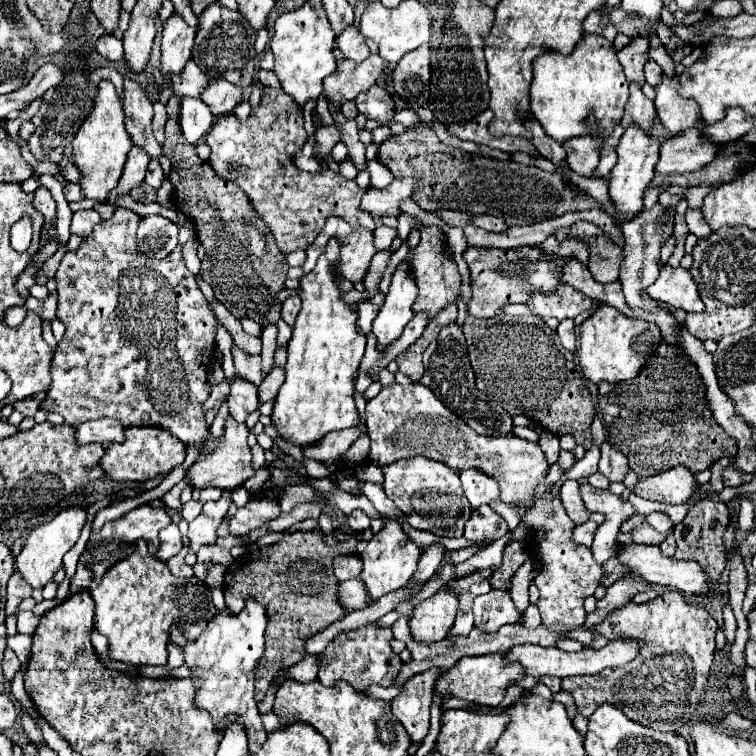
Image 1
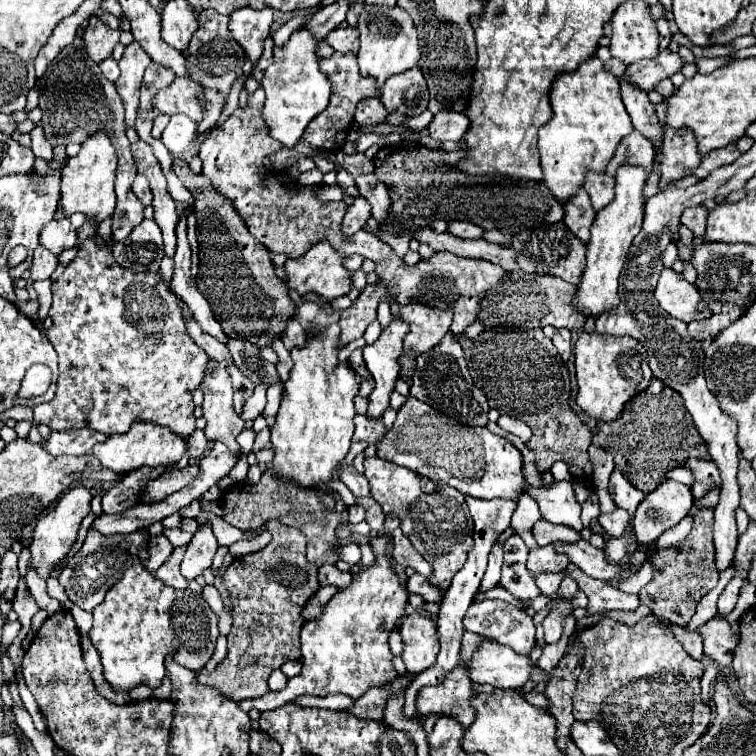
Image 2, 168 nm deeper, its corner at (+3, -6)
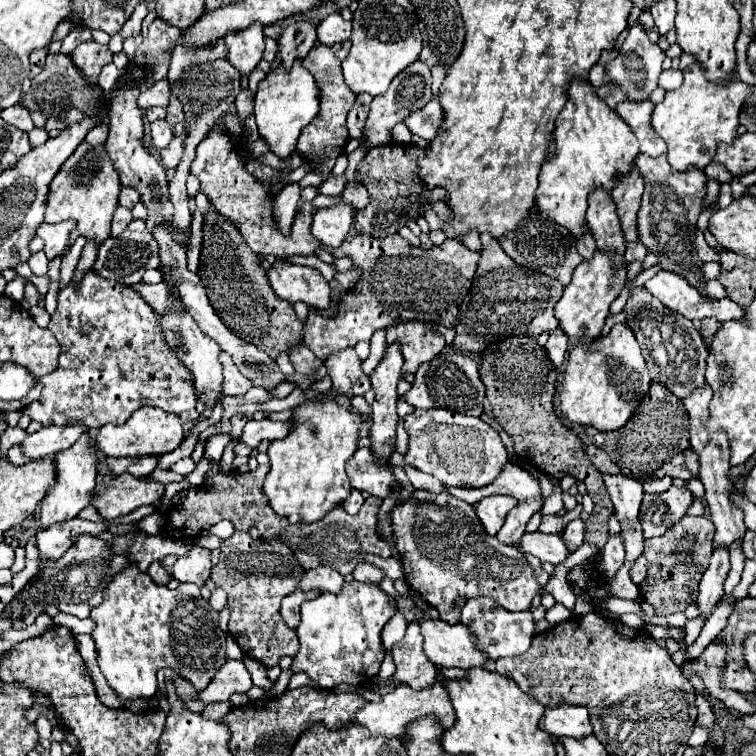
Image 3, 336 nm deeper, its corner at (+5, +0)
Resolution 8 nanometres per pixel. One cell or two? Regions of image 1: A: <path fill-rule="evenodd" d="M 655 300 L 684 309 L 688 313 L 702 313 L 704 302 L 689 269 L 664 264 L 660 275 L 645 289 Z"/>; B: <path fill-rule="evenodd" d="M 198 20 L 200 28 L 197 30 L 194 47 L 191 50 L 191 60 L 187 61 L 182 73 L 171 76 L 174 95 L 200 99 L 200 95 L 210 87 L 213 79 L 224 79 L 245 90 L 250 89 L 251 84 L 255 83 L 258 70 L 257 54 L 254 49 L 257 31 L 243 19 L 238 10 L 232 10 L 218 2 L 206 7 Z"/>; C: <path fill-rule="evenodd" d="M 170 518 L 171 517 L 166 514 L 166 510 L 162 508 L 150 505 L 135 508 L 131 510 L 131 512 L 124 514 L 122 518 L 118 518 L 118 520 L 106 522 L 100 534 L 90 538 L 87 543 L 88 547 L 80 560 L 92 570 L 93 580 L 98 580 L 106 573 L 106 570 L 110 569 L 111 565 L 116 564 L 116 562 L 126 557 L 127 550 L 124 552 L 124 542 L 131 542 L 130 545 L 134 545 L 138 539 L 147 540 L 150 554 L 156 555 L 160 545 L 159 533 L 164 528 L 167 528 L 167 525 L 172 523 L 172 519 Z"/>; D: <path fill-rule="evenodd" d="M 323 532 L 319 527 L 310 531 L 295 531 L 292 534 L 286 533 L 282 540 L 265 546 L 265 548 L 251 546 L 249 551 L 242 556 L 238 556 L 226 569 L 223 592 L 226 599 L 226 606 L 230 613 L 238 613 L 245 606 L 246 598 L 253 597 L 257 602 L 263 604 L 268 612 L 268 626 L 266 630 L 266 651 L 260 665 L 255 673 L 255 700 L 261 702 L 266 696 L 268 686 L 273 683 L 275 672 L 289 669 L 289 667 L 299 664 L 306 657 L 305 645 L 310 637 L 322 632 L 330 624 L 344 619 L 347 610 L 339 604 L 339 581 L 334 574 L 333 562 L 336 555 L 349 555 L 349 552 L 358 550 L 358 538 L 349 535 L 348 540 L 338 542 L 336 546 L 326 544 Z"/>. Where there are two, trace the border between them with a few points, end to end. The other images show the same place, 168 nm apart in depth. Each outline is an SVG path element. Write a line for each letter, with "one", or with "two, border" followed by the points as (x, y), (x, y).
A: one
B: two, border (191, 60), (202, 70), (213, 78)
C: one
D: one

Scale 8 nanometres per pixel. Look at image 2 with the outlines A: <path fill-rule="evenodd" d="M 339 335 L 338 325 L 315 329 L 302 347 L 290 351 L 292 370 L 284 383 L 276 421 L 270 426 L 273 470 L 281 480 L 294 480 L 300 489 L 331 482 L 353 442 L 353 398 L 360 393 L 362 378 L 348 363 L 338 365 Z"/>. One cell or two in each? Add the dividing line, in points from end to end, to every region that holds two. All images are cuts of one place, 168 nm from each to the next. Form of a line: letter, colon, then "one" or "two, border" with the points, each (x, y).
A: one

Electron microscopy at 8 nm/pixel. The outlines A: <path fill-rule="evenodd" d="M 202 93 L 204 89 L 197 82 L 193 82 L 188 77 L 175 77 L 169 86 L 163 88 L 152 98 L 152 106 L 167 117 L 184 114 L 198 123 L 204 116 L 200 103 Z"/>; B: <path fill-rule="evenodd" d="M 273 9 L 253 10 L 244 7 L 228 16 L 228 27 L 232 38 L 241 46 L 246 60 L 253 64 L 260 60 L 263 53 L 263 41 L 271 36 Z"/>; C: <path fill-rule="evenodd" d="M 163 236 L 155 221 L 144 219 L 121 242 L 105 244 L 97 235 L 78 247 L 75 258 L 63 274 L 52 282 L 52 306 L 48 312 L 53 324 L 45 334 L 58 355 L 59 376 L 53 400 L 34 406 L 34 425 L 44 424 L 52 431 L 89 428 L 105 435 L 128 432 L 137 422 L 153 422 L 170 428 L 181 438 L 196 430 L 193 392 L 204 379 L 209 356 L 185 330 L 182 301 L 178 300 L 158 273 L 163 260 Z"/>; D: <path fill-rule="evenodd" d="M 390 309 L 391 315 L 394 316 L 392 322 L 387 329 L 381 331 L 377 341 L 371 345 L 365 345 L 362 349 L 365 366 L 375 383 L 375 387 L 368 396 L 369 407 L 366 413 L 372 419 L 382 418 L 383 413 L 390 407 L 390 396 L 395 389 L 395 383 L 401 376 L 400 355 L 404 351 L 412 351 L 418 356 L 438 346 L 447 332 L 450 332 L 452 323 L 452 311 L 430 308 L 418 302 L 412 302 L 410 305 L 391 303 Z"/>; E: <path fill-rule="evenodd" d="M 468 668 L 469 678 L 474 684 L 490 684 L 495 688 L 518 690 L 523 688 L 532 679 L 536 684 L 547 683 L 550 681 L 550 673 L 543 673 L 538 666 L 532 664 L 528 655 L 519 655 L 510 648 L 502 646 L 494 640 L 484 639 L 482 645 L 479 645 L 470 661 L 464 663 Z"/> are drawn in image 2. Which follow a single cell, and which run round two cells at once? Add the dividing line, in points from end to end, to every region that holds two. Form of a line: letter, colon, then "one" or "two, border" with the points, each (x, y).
A: one
B: one
C: two, border (111, 244), (111, 255), (123, 268), (136, 272), (155, 271), (157, 273)
D: two, border (394, 317), (398, 317), (407, 325), (407, 332), (403, 339), (404, 350)
E: one

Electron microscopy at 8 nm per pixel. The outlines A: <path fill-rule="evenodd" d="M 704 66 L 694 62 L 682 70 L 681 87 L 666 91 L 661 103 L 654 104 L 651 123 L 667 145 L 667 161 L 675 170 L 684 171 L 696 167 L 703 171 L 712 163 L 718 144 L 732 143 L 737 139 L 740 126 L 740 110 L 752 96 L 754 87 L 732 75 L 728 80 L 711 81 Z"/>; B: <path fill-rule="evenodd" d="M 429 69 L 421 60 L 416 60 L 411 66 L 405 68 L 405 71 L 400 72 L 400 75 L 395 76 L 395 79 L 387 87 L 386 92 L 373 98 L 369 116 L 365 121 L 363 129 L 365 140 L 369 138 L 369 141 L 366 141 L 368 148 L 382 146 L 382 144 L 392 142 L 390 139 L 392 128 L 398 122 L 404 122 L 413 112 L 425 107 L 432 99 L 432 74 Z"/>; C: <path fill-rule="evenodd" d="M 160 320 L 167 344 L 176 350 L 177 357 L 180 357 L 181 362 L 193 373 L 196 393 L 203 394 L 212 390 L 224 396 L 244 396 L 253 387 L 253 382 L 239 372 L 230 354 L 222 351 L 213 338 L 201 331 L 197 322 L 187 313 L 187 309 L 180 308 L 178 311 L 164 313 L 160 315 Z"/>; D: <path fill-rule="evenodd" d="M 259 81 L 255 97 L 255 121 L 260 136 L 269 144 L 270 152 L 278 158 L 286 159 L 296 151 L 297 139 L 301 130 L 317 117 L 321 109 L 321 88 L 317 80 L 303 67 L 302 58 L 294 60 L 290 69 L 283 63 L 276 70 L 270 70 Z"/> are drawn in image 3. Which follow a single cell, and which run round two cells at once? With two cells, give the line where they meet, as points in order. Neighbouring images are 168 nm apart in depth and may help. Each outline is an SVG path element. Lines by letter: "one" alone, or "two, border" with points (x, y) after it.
A: one
B: one
C: two, border (221, 350), (218, 361), (221, 364), (223, 378), (221, 384), (222, 393)
D: one

